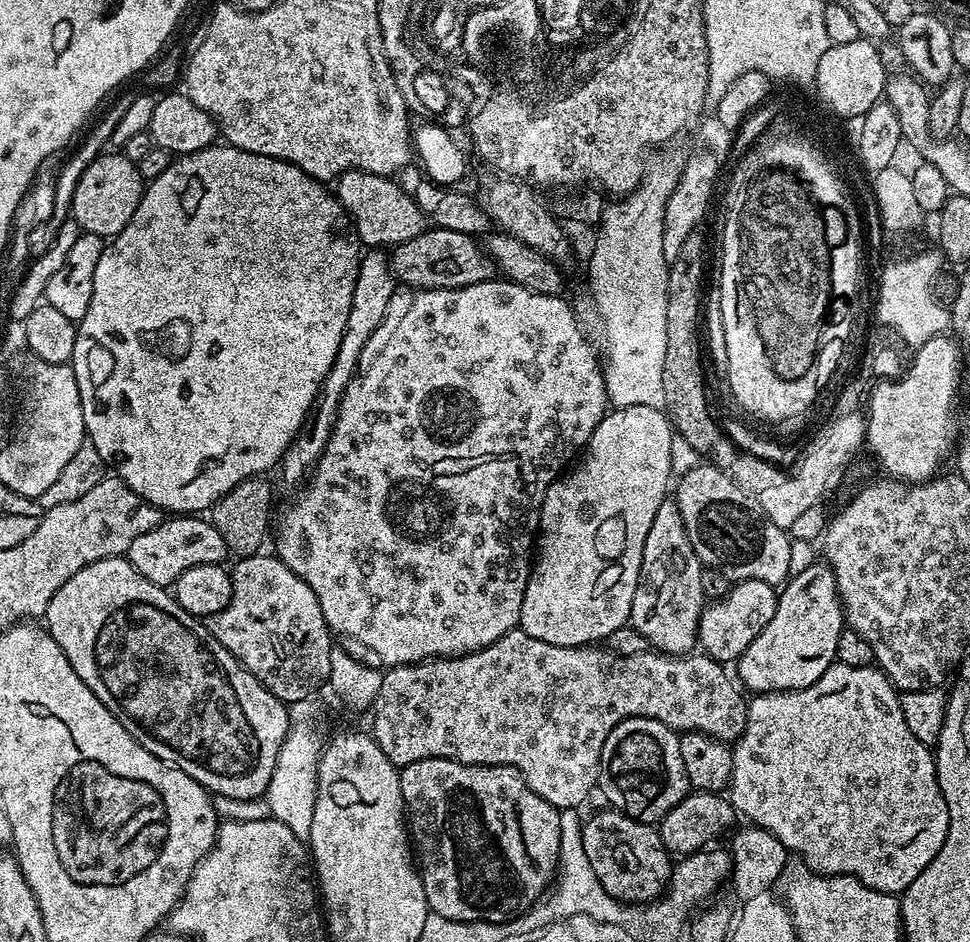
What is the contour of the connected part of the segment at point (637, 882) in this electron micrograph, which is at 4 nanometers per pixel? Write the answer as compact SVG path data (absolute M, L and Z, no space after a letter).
M607 810L597 816L587 817L581 830L582 850L586 852L587 861L597 875L606 894L626 904L647 904L664 895L671 878L673 857L664 849L659 831L653 825L644 824L624 815L619 810Z

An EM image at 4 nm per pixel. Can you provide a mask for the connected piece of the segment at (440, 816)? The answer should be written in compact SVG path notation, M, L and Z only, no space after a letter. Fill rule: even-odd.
M430 758L429 760L415 760L405 764L399 769L399 773L406 813L406 827L410 833L410 844L414 849L415 859L418 861L420 881L426 890L426 902L435 915L447 920L461 920L462 922L488 920L490 923L507 924L508 921L514 921L516 917L529 912L549 891L559 866L559 818L561 809L555 808L553 804L531 792L518 769L505 764L463 764L457 760Z

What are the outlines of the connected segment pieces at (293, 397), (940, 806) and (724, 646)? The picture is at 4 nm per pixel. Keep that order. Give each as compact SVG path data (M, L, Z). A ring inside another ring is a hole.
M211 146L200 152L181 155L173 159L172 165L158 178L154 178L145 187L142 198L138 202L138 210L134 210L134 218L126 222L126 226L117 236L111 237L105 243L102 250L102 258L98 258L98 267L94 270L94 294L90 294L90 310L76 324L76 341L74 342L74 354L70 361L74 370L74 378L78 382L78 398L82 402L82 418L84 419L84 430L86 433L87 443L102 454L105 465L114 470L115 475L124 481L134 494L138 494L146 502L153 504L168 514L200 514L211 509L212 505L218 502L238 482L246 482L246 478L251 476L262 476L271 473L271 468L281 463L296 435L305 427L310 413L316 403L317 396L320 395L320 387L324 385L326 374L330 366L334 366L334 358L338 354L338 346L342 342L342 334L346 330L346 318L350 318L350 302L354 298L354 282L358 278L360 269L360 258L362 255L361 245L354 235L354 229L350 223L350 217L340 205L331 191L328 192L323 183L319 180L313 180L311 176L305 174L301 168L293 164L287 164L285 160L276 160L273 156L259 156L253 152L243 152L241 148L231 146Z
M834 662L824 671L822 678L810 686L798 688L795 692L761 692L753 695L748 700L748 721L744 732L732 748L732 780L726 792L737 813L743 819L744 816L748 819L745 821L774 834L774 838L778 838L778 842L782 842L789 853L799 857L813 872L822 876L853 876L858 882L870 886L870 890L879 892L904 893L910 882L914 882L914 878L918 878L918 874L930 866L938 850L942 850L948 833L948 807L944 793L938 786L933 749L910 734L906 718L902 718L897 689L876 666L859 668Z
M742 580L733 583L723 599L711 601L703 609L700 618L699 647L713 660L739 660L741 654L750 646L750 642L754 642L754 638L758 638L758 634L766 630L766 622L774 618L777 595L777 589L773 585L761 580Z

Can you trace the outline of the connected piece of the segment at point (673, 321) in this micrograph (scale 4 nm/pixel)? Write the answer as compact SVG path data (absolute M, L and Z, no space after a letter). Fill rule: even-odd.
M695 230L686 237L678 258L668 265L668 301L666 302L666 366L662 366L662 390L666 415L675 435L686 438L701 458L712 448L712 456L720 456L720 436L723 427L708 409L708 396L704 393L704 368L700 365L702 340L696 337L696 327L702 324L702 297L704 290L704 236Z

